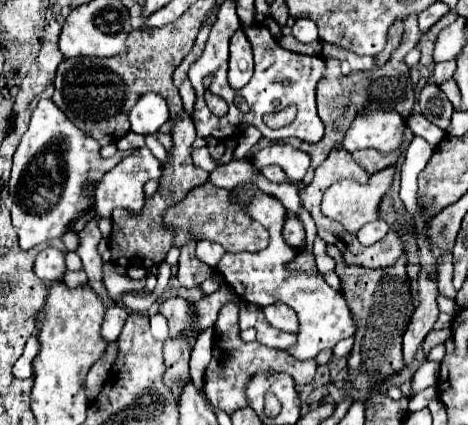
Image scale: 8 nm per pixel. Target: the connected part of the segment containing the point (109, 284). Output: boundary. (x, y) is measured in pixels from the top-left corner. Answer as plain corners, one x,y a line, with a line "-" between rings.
104,263
104,285
106,285
106,289
108,289
108,295
110,295
110,297
112,297
112,299
114,299
114,301
116,301
116,299
120,299
120,297
122,297
122,295
124,295
124,293
126,293
126,291
142,291
144,289
144,281
146,281
147,274
151,273
151,274
153,274
155,276
157,276
157,274
158,274
158,267
154,266
154,267
150,267
150,269
147,269
147,273
146,273
146,275
142,279
134,280
134,279
130,279
130,277
128,277
128,275
120,275
120,273
116,273
116,271
114,271
114,269
116,269
116,267
114,267
114,265
112,265
112,263

